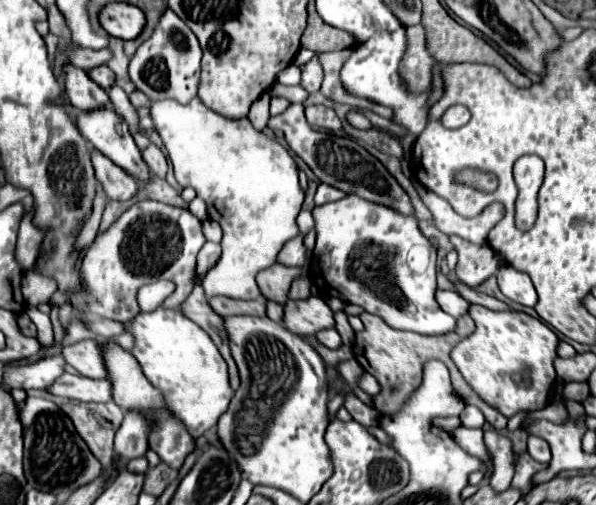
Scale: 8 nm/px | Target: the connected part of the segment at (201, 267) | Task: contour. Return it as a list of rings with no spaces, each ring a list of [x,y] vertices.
[[[206,242],[204,244],[204,249],[200,249],[198,253],[198,279],[196,283],[200,283],[200,277],[217,263],[222,253],[222,248],[220,244],[215,244],[212,242]]]

